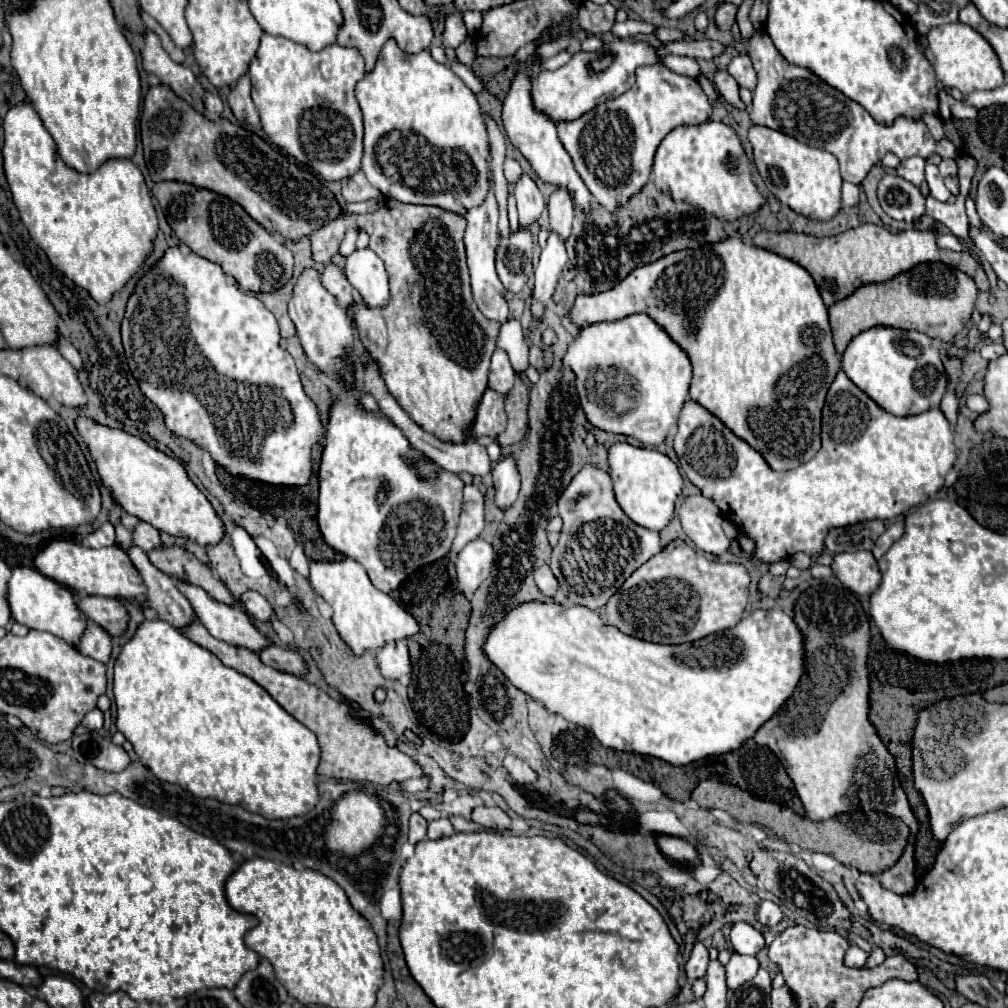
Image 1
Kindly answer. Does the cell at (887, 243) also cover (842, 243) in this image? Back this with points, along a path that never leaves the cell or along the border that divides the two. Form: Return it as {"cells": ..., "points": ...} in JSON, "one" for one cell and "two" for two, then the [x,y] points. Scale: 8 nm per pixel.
{"cells":"one","points":[[864,250]]}

